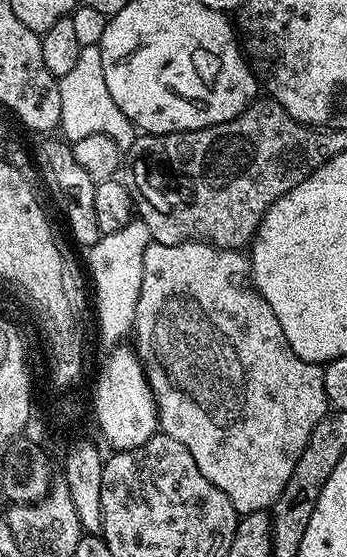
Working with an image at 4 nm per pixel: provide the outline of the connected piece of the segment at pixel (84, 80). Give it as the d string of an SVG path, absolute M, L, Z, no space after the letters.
M99 46L81 47L78 62L66 77L59 79L60 96L62 97L62 117L59 130L65 140L77 143L82 137L90 137L93 133L106 133L122 149L132 146L138 134L137 128L114 105L114 97L110 97L110 89L106 89L106 77L102 73L102 53Z

